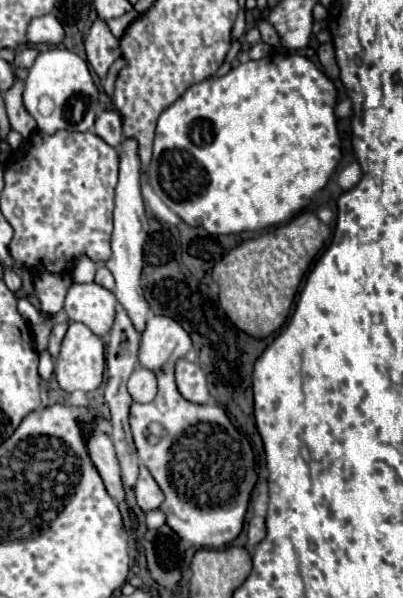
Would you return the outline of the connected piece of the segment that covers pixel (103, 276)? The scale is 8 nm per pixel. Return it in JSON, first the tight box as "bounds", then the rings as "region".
{"bounds":[94,268,114,290],"region":[[[98,268],[94,282],[100,284],[100,286],[104,286],[104,288],[108,288],[108,290],[114,288],[114,278],[112,278],[112,272],[108,268]]]}

